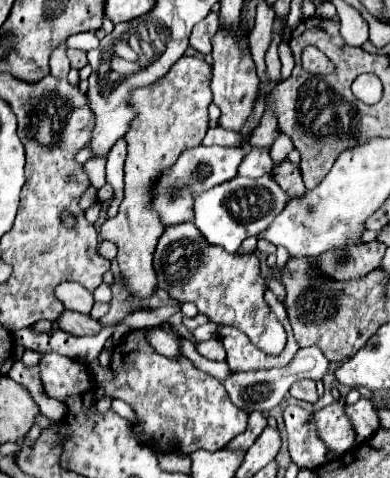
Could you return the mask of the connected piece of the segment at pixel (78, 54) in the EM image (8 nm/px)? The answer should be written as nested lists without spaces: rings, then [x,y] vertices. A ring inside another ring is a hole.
[[[69,50],[67,56],[71,60],[71,66],[77,70],[81,70],[87,64],[87,52],[83,52],[83,50]]]

